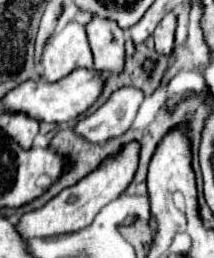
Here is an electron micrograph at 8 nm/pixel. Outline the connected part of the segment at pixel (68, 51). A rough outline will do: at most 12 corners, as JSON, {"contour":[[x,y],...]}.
{"contour":[[69,21],[43,47],[43,77],[55,83],[93,67],[85,27]]}

